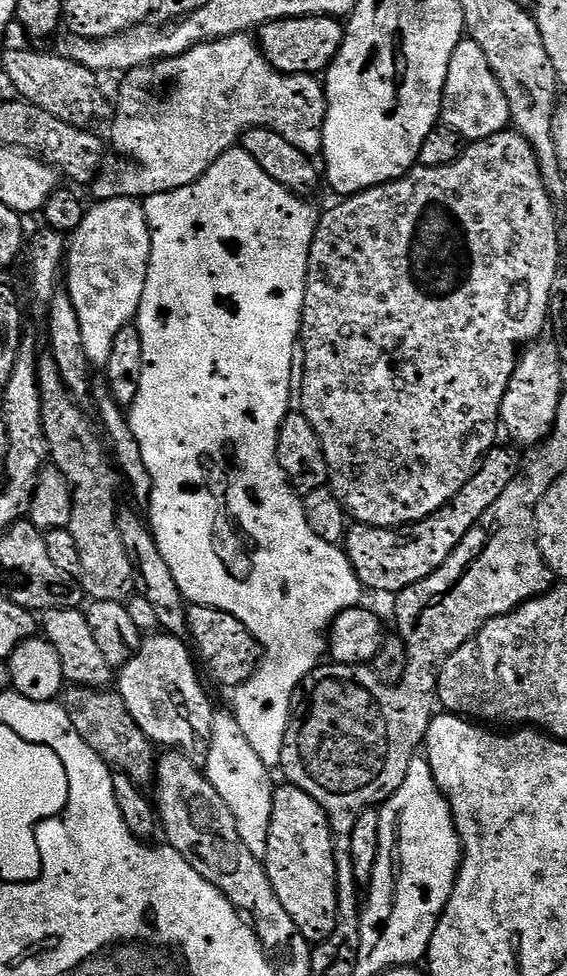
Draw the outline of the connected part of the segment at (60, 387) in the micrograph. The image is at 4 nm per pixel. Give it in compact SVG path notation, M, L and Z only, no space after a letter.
M50 354L39 357L36 373L42 398L42 426L48 443L48 454L51 463L66 478L72 491L72 513L67 529L74 534L74 542L78 546L81 558L82 587L93 601L124 602L136 592L136 571L132 565L130 554L126 554L126 546L122 546L122 534L119 530L118 503L116 504L116 487L121 486L122 480L110 459L109 449L102 439L101 433L92 429L88 416L81 405L73 400L68 388L62 382L62 374Z

